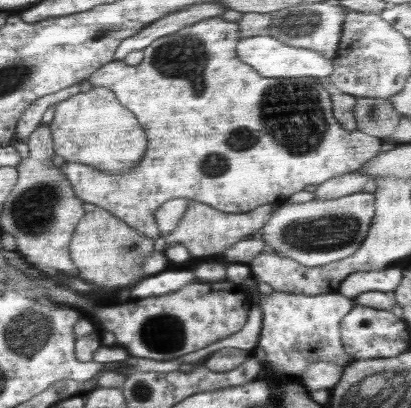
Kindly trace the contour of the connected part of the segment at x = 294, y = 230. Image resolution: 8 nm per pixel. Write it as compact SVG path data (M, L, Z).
M372 189L341 196L335 200L315 200L299 204L280 201L269 215L267 223L255 237L263 240L264 252L277 252L289 256L303 266L323 266L355 254L367 234L374 218Z

